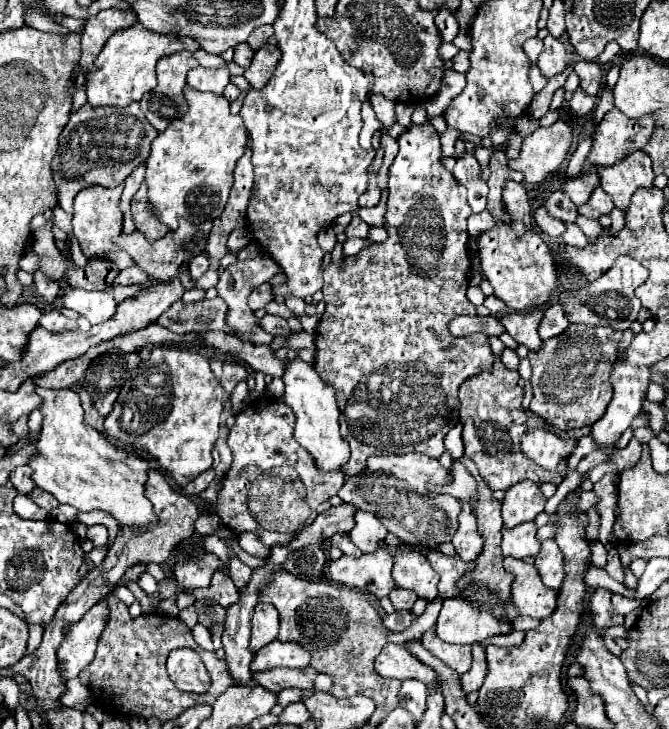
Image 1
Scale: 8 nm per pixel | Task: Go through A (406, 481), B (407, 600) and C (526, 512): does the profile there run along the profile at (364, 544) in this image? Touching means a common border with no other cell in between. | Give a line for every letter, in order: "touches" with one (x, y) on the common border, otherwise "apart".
A: touches (377, 516)
B: apart
C: apart

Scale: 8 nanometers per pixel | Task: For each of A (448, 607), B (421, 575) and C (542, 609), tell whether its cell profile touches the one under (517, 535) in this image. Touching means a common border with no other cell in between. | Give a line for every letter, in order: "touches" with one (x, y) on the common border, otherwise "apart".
A: apart
B: apart
C: touches (514, 557)

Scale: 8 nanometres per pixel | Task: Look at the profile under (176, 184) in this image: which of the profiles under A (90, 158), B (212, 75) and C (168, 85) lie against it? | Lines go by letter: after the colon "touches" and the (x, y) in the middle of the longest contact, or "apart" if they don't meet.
A: touches (150, 146)
B: touches (202, 90)
C: touches (185, 98)

